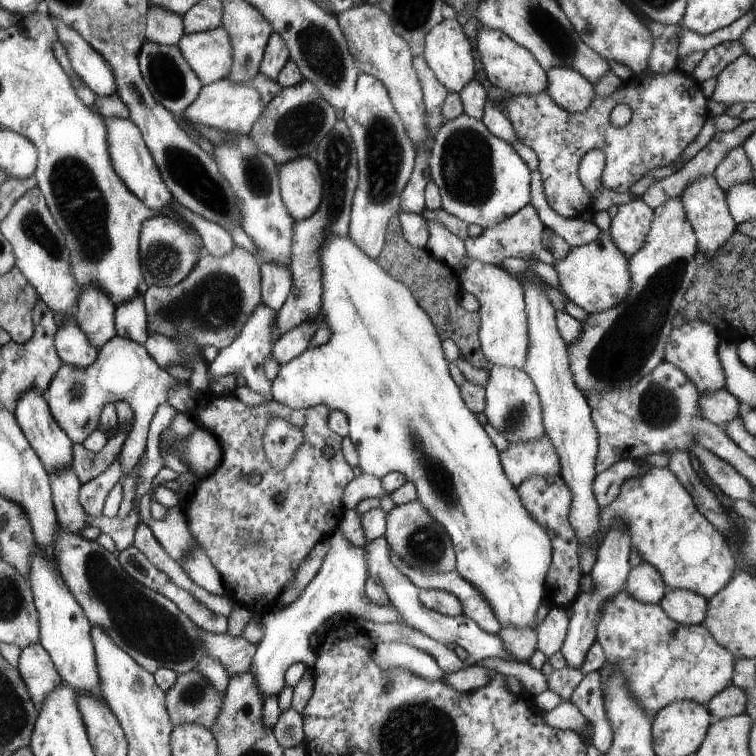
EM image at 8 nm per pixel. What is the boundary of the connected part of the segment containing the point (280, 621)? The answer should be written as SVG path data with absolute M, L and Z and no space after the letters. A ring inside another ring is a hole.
M339 528L327 538L327 542L329 542L329 552L325 554L323 564L321 564L319 572L315 574L315 578L299 594L297 602L289 604L287 608L277 610L275 614L267 612L263 616L265 636L257 646L251 668L249 668L249 674L253 676L253 686L259 692L263 702L269 698L277 698L279 692L285 688L285 672L291 664L303 662L303 664L307 664L307 668L313 666L315 650L309 646L309 638L315 634L317 626L325 624L325 620L331 618L331 614L345 612L351 618L363 616L375 624L407 626L405 618L401 616L401 612L397 608L373 608L373 604L361 602L361 594L365 590L365 580L369 574L369 562L365 558L367 544L357 546L357 544L349 542Z

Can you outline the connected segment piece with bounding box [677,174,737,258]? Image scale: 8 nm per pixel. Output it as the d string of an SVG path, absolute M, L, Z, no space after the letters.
M713 174L689 182L677 200L681 202L685 216L693 226L693 232L697 238L697 250L703 252L705 256L711 258L721 248L721 244L725 244L729 240L729 236L733 236L733 232L737 232L737 224L731 218L729 206L725 202L725 190L721 190L721 186L717 184Z

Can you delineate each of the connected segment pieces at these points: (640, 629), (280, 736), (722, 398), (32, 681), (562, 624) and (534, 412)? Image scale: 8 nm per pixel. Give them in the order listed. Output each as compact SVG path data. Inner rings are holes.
M625 588L603 606L601 618L597 622L597 642L603 648L607 660L605 666L613 668L611 674L619 672L619 676L625 678L629 696L651 720L657 716L661 708L665 708L671 702L699 702L705 706L717 692L727 688L733 678L735 656L723 646L719 646L703 624L699 626L677 624L667 618L659 604L641 604L635 598L631 598Z
M285 710L277 718L275 726L271 728L273 738L283 750L303 746L305 744L305 732L303 732L303 716L297 714L295 710Z
M719 388L715 392L699 392L697 404L699 404L699 418L715 426L723 426L725 422L737 418L741 412L739 400L727 388Z
M31 642L21 648L17 658L17 670L21 672L29 694L33 696L33 704L39 710L39 702L43 700L45 692L49 692L55 684L59 684L59 676L53 670L49 654L39 642Z
M551 606L549 614L535 626L535 630L537 630L537 650L541 650L545 654L545 658L549 658L557 650L561 650L563 640L567 636L567 628L569 628L567 610Z
M491 364L485 372L487 382L485 382L485 408L483 414L491 422L491 426L497 432L503 432L507 438L507 444L511 442L527 442L527 440L539 440L545 434L543 428L543 410L541 410L541 400L539 392L529 378L527 372L509 368L509 366L499 366Z

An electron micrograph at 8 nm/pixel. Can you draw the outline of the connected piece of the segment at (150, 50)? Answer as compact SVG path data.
M145 42L139 58L141 58L143 80L147 82L149 92L161 106L165 106L165 110L169 110L169 114L175 116L179 112L185 112L185 108L189 108L189 104L193 104L193 100L197 100L197 96L201 94L203 84L177 46L161 46Z

